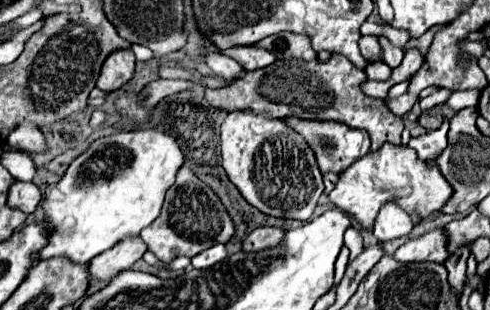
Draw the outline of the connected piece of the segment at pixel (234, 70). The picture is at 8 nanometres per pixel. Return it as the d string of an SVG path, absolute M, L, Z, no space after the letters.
M208 52L206 54L206 62L212 68L212 72L222 76L226 82L234 82L236 78L240 78L246 72L234 58L218 54L218 52Z

